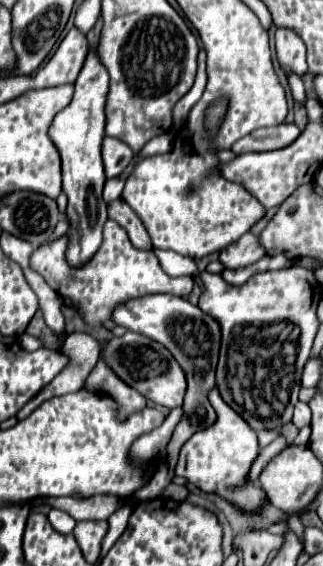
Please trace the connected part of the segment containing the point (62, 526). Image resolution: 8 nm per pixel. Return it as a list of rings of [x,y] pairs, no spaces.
[[[52,509],[52,511],[50,511],[50,523],[52,523],[60,533],[72,533],[72,529],[74,529],[74,525],[76,525],[76,521],[74,521],[68,513],[64,513],[64,511],[60,511],[60,509]]]

